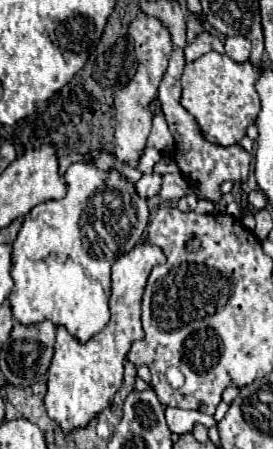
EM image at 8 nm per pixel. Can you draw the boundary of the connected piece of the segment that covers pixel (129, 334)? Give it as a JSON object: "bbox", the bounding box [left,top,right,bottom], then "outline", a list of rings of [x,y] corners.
{"bbox":[44,243,166,433],"outline":[[[142,243],[112,265],[110,321],[88,343],[78,343],[66,333],[64,327],[58,327],[54,357],[48,369],[48,391],[44,397],[44,405],[48,417],[54,419],[64,433],[70,433],[78,427],[86,427],[98,413],[102,413],[112,403],[112,397],[122,385],[126,353],[134,341],[144,339],[144,331],[140,325],[140,301],[148,275],[152,267],[164,261],[166,257],[160,247]]]}

